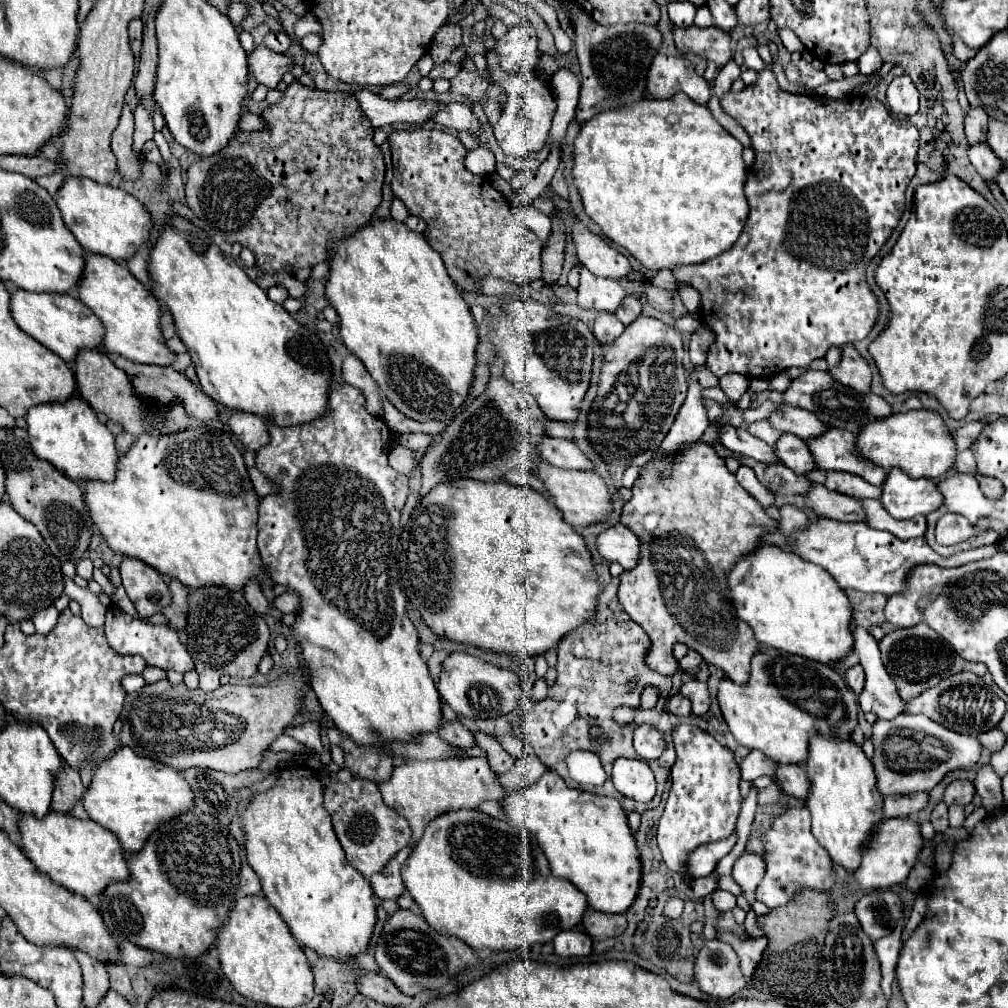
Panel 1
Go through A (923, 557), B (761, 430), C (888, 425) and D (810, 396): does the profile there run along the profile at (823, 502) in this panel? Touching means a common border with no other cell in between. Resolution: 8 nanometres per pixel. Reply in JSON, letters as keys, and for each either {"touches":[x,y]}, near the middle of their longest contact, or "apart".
{"A":{"touches":[841,521]},"B":"apart","C":"apart","D":"apart"}

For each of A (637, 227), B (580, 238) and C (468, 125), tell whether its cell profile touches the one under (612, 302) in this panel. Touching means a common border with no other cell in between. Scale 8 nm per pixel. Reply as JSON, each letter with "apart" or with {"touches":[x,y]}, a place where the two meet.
{"A":"apart","B":{"touches":[600,276]},"C":"apart"}

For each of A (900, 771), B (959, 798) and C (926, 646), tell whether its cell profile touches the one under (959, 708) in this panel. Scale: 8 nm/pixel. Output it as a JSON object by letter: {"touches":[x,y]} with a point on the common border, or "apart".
{"A":{"touches":[942,724]},"B":"apart","C":{"touches":[946,678]}}

